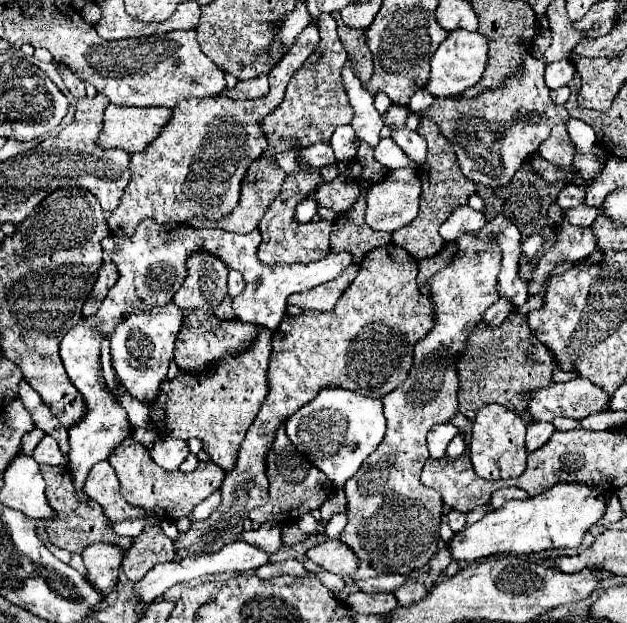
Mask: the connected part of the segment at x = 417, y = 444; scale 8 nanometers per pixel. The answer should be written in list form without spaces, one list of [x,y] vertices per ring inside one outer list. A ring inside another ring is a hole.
[[[463,233],[457,241],[457,255],[455,259],[439,273],[435,273],[427,285],[429,285],[429,299],[435,309],[433,329],[417,343],[415,347],[415,365],[411,367],[407,379],[401,387],[391,391],[387,397],[383,397],[385,405],[385,417],[387,417],[387,433],[381,445],[365,463],[361,465],[361,471],[353,475],[343,487],[347,497],[347,525],[341,533],[341,541],[349,545],[359,561],[369,563],[379,573],[411,573],[423,565],[437,553],[439,549],[439,525],[441,525],[441,509],[443,501],[437,491],[425,487],[421,483],[421,469],[425,461],[429,459],[427,451],[427,431],[437,425],[449,421],[457,413],[457,371],[453,371],[453,355],[465,347],[465,339],[473,331],[473,327],[481,321],[487,307],[491,307],[499,299],[497,291],[497,275],[501,271],[501,251],[497,239],[491,235],[489,239],[477,239],[473,233]]]

